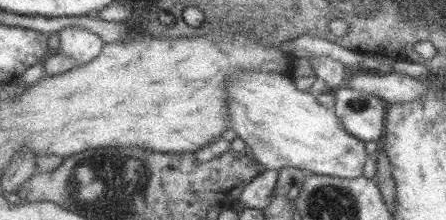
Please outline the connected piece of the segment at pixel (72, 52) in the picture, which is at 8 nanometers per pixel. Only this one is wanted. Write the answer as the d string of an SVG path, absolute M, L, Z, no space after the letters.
M82 27L62 28L59 36L59 51L84 65L96 59L107 44L97 33L82 29Z

